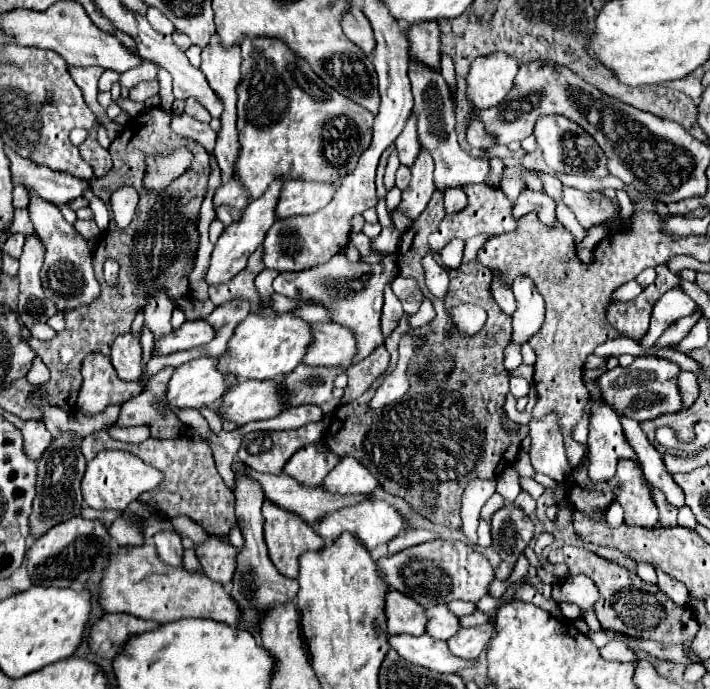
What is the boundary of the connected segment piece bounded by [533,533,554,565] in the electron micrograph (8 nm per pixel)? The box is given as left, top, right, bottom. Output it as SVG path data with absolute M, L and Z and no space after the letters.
M542 533L539 535L534 544L533 550L543 565L547 564L548 561L546 558L542 556L542 551L545 547L551 545L553 541L554 541L553 535L549 535L549 533Z

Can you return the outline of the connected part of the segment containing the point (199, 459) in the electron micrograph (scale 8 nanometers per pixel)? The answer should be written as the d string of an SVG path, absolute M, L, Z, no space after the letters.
M99 430L99 432L93 432L93 434L85 436L85 440L81 444L83 456L87 460L93 460L99 452L103 452L107 448L127 450L127 452L139 456L141 460L145 460L147 464L165 472L163 484L159 484L159 488L155 488L151 492L143 492L141 502L153 504L157 510L165 512L169 518L173 518L177 514L185 514L191 520L195 520L197 524L201 524L205 528L205 532L211 534L211 536L229 536L231 530L237 528L237 518L235 518L235 512L233 512L235 496L233 496L231 488L227 488L227 484L223 482L219 472L215 470L213 456L205 454L205 444L203 442L195 442L189 436L181 434L177 438L167 438L167 440L149 438L141 444L129 444L129 442L113 440L107 434L107 430Z

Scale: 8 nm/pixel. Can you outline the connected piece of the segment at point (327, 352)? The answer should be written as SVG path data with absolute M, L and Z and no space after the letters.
M325 322L315 324L315 344L303 358L309 366L327 366L327 368L349 368L357 356L357 336L351 328Z

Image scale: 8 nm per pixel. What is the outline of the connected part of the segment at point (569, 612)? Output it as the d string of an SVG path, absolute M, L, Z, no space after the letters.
M559 602L559 608L561 608L563 616L569 618L569 620L581 618L581 608L577 604L573 604L573 602Z

